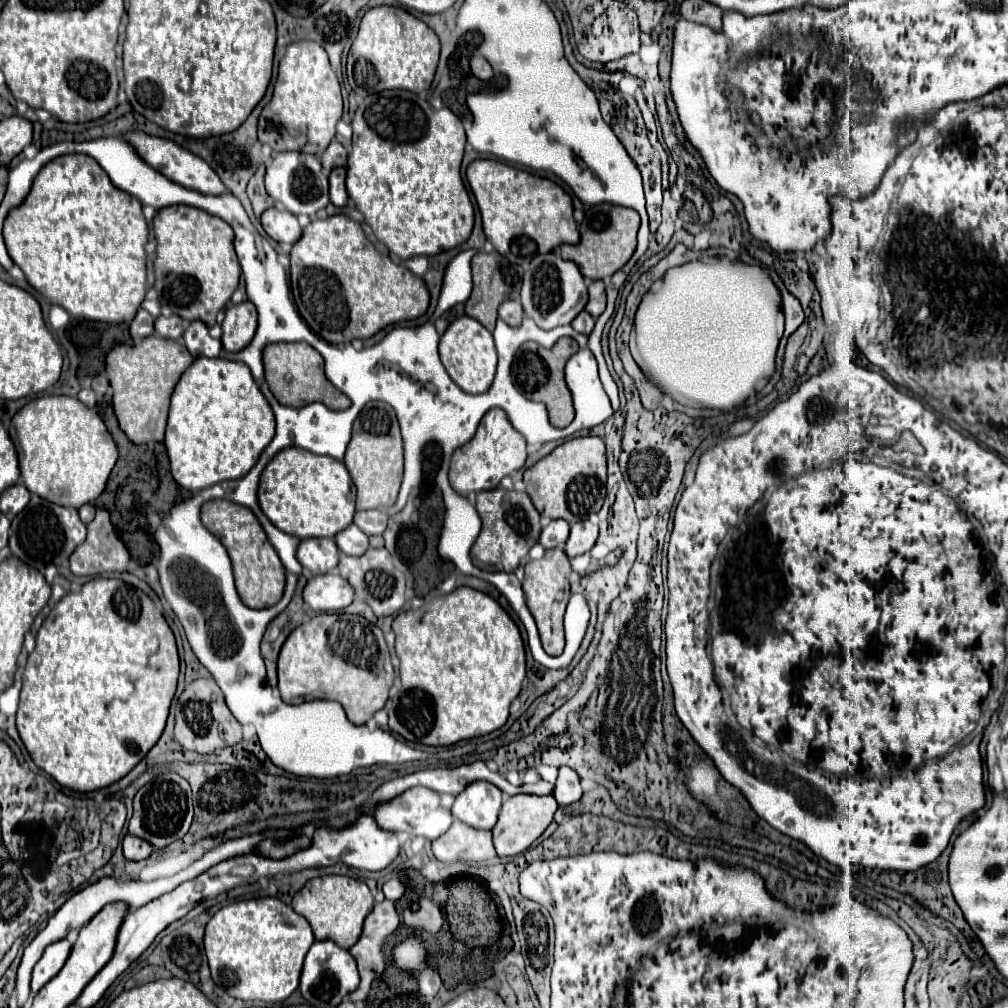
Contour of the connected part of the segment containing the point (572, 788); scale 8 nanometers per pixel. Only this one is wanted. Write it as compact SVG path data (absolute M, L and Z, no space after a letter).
M568 766L558 768L558 778L556 778L552 796L556 798L556 802L560 806L568 806L568 804L580 800L582 788L580 788L580 780L572 768L568 768Z

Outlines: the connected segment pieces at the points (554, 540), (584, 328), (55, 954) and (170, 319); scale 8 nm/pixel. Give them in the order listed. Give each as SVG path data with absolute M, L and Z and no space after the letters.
M550 520L540 532L540 544L544 548L560 548L568 538L568 524L564 520Z
M582 310L582 312L572 320L572 328L578 330L578 332L582 332L582 334L590 334L592 328L594 328L594 318L592 318L586 310Z
M66 938L50 944L44 950L44 956L34 966L34 972L32 972L32 992L38 992L50 978L58 974L58 970L64 966L66 958L70 956L70 950L72 950L72 942Z
M158 316L154 320L154 330L162 338L180 340L182 332L184 332L184 324L182 324L182 320L178 316Z

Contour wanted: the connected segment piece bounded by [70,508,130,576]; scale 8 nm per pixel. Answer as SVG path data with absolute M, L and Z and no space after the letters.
M104 508L96 510L94 520L88 524L88 536L70 556L70 570L76 576L96 576L102 572L126 570L130 554L120 542L110 516Z

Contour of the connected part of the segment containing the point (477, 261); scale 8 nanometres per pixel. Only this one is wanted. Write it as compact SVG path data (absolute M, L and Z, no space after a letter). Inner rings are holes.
M476 252L472 262L472 276L474 276L474 290L472 296L466 302L466 314L476 318L480 324L484 324L490 332L494 330L494 322L498 318L498 306L504 302L504 298L518 298L520 284L522 284L522 268L510 264L502 254L494 252ZM508 284L508 294L506 294Z

